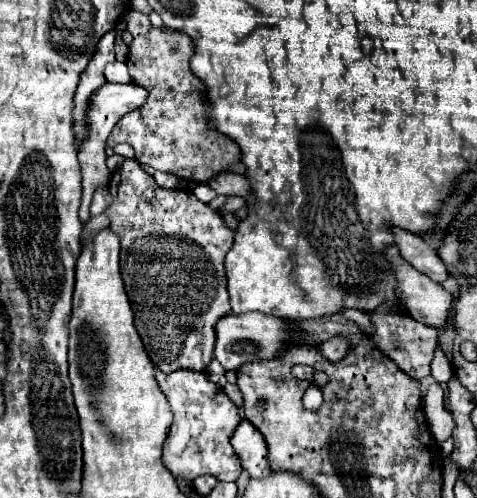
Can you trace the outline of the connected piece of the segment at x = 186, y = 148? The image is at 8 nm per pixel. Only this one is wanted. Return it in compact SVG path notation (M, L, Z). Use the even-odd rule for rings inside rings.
M135 10L129 12L127 30L133 34L133 42L129 44L129 52L127 52L129 76L131 76L133 84L149 90L149 96L139 110L125 114L115 124L115 128L111 130L109 138L107 138L107 146L113 148L119 142L125 142L135 150L135 160L139 164L149 166L149 168L159 170L159 172L175 174L175 176L189 180L189 182L207 182L213 176L225 172L229 164L239 162L237 144L227 140L225 136L219 136L219 132L215 132L207 126L207 108L209 106L203 100L201 82L195 78L195 74L189 68L189 60L191 60L191 52L193 52L189 36L185 36L183 32L171 30L171 28L155 28L155 26L151 26L149 16L135 12Z

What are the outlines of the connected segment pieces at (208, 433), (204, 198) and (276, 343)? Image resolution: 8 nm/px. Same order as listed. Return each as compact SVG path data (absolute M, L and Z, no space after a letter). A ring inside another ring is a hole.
M157 370L155 378L175 414L175 422L163 446L165 468L175 478L183 478L189 482L203 474L211 474L219 482L235 482L241 474L241 464L229 438L241 420L239 408L229 400L223 388L207 380L203 372L175 370L171 374L163 374Z
M197 184L192 192L205 204L208 204L215 196L217 196L217 192L206 184Z
M245 312L245 314L227 314L215 324L215 350L213 356L221 362L225 370L235 370L239 364L251 360L269 360L277 356L287 346L287 336L295 334L289 330L289 324L281 318L263 314L263 312Z

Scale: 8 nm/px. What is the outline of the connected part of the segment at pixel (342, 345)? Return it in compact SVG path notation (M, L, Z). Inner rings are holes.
M331 338L323 344L323 356L331 362L341 360L347 354L347 340L345 338Z

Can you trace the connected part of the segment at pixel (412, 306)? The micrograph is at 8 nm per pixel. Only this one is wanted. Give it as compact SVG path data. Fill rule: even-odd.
M395 246L387 248L385 256L395 268L401 298L407 306L409 316L437 330L445 328L451 314L451 294L445 292L431 278L417 272L409 262L405 262Z

